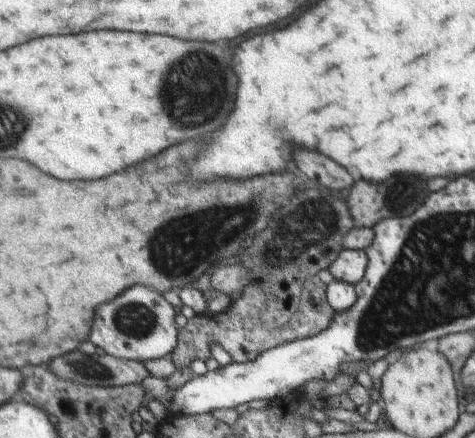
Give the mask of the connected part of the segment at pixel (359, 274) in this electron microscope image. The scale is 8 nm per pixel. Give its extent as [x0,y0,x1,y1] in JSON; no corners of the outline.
[328,249,368,286]

